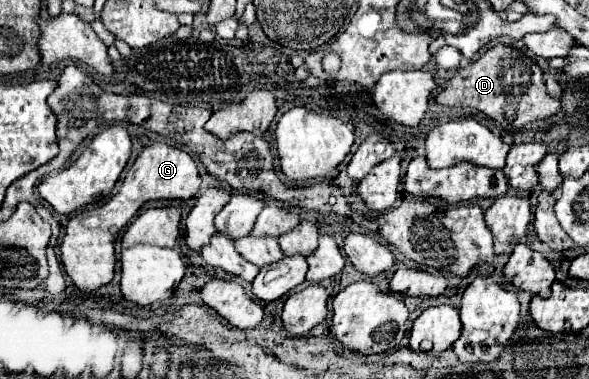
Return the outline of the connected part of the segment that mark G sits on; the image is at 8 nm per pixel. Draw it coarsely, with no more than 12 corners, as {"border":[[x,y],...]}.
{"border":[[153,141],[117,195],[69,221],[59,245],[81,291],[115,273],[115,239],[151,199],[199,193],[197,161]]}

